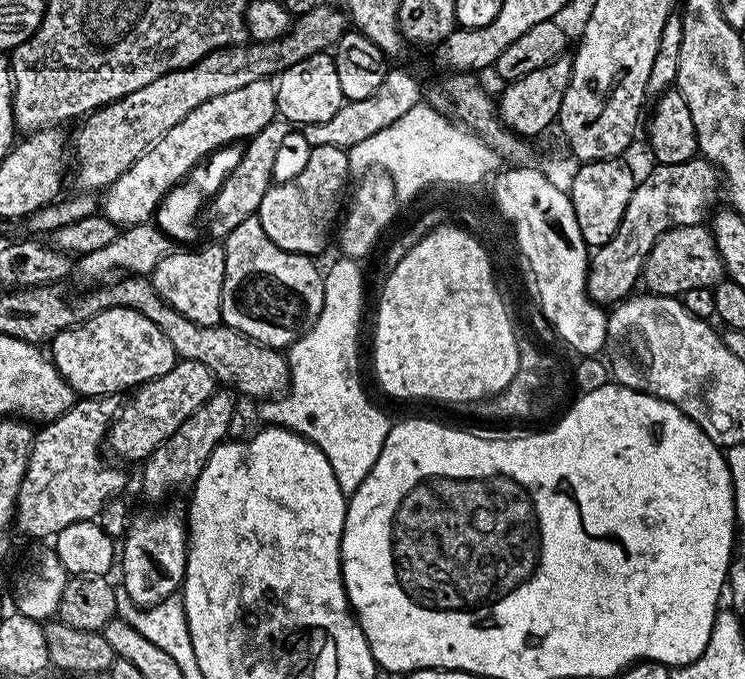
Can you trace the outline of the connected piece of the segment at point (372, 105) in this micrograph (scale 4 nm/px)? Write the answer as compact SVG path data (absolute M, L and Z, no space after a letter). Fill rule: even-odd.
M389 67L387 74L382 78L382 86L374 90L367 98L347 101L327 122L303 125L302 132L312 146L338 146L345 150L358 146L358 142L363 142L365 138L370 138L373 134L378 134L378 130L386 130L406 110L414 110L416 104L421 103L420 80L412 72L407 72L404 68Z

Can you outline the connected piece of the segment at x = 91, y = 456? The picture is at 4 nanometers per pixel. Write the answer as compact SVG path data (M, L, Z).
M119 395L99 398L80 398L64 411L61 416L49 420L44 428L35 433L32 441L32 453L28 458L26 474L22 478L20 497L16 503L16 519L14 528L17 533L25 532L36 540L55 538L59 532L66 530L74 522L96 520L102 506L108 500L121 495L125 490L124 476L116 468L100 468L100 444L105 443L108 425L116 419L122 407Z

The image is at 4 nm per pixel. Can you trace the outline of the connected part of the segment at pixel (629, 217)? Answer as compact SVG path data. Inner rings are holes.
M703 158L677 164L656 164L653 169L642 176L634 194L630 194L626 214L622 214L614 238L591 253L584 291L596 304L615 306L633 295L635 288L632 287L641 283L644 263L656 239L668 228L704 224L713 207L711 204L716 200L716 191L722 188L716 168Z

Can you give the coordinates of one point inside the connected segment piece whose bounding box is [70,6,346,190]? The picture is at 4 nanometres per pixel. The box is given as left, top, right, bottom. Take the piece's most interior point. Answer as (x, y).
(109, 140)

